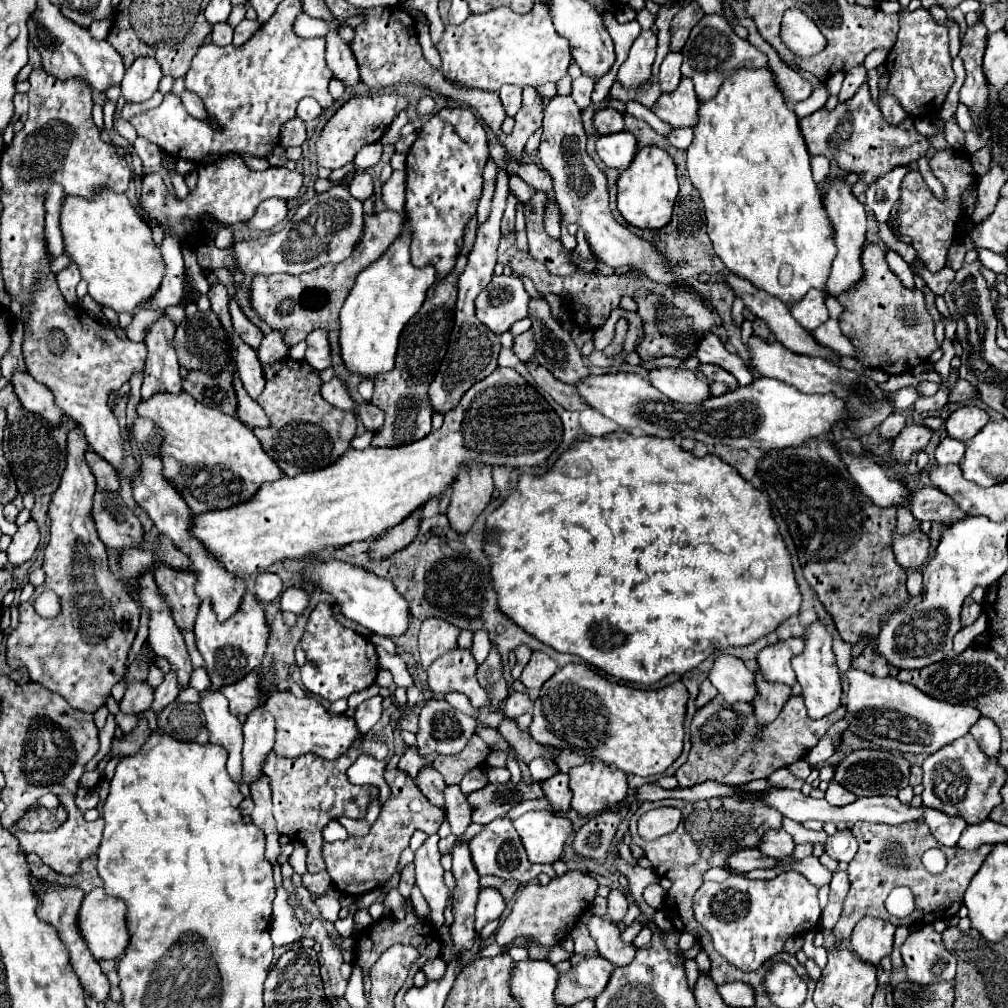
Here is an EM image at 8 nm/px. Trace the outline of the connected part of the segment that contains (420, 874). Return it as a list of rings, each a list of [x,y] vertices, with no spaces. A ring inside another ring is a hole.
[[[438,834],[428,836],[428,840],[416,850],[416,886],[424,894],[430,906],[430,920],[436,928],[444,924],[444,908],[448,906],[448,898],[452,892],[444,884],[444,868],[440,866],[438,852]]]

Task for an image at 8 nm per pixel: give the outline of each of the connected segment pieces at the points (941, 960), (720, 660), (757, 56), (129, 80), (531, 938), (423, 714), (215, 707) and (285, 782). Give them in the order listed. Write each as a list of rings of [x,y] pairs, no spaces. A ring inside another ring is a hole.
[[[922,926],[912,932],[900,948],[902,960],[906,964],[908,980],[914,984],[936,984],[954,980],[956,958],[944,948],[940,934],[934,926]]]
[[[720,654],[714,660],[714,666],[708,678],[728,702],[738,702],[738,700],[752,702],[752,698],[756,696],[756,686],[752,682],[754,674],[736,656]]]
[[[704,16],[702,22],[692,28],[690,38],[682,48],[682,54],[684,54],[682,76],[692,78],[694,88],[696,88],[696,96],[700,102],[710,100],[718,92],[722,82],[740,68],[748,68],[748,70],[768,68],[772,72],[772,68],[768,64],[768,56],[764,52],[760,52],[748,40],[738,38],[734,34],[734,30],[728,26],[728,22],[724,20],[724,16]]]
[[[136,58],[122,80],[122,96],[128,102],[144,102],[156,90],[162,78],[162,68],[154,58]]]
[[[572,870],[572,872],[566,872],[558,878],[554,878],[548,886],[542,886],[538,882],[530,882],[526,884],[520,892],[518,892],[518,898],[512,906],[512,912],[510,916],[502,922],[502,926],[496,930],[496,942],[500,946],[506,946],[516,938],[526,938],[528,940],[529,957],[533,960],[546,960],[548,958],[548,952],[556,946],[556,944],[562,944],[562,940],[572,932],[572,928],[578,924],[578,918],[582,914],[582,910],[588,908],[588,902],[594,900],[596,896],[596,888],[598,888],[598,882],[594,878],[590,878],[586,872],[580,872],[580,870]]]
[[[428,700],[424,704],[424,708],[420,710],[420,730],[416,734],[418,736],[418,752],[422,758],[426,758],[432,752],[444,754],[444,756],[454,756],[464,750],[464,746],[468,744],[470,736],[476,732],[478,726],[498,728],[502,718],[504,718],[502,712],[492,714],[488,710],[484,710],[484,714],[480,714],[480,716],[468,716],[468,714],[462,714],[460,710],[454,710],[446,700]]]
[[[202,692],[200,708],[206,716],[206,728],[210,732],[210,742],[220,744],[228,750],[228,774],[240,784],[242,782],[242,724],[228,710],[228,700],[218,692]]]
[[[364,736],[356,740],[340,758],[336,760],[324,760],[316,754],[302,754],[296,758],[284,758],[274,752],[268,754],[264,762],[264,774],[270,778],[272,794],[274,794],[274,818],[278,824],[278,832],[290,836],[292,840],[300,840],[308,848],[308,872],[316,874],[324,870],[324,860],[320,858],[322,850],[322,828],[334,818],[334,816],[348,816],[348,818],[364,818],[370,802],[370,794],[378,794],[372,786],[354,786],[346,770],[354,764],[354,760],[360,754],[378,756],[382,760],[384,748],[388,748],[386,742],[374,742]]]

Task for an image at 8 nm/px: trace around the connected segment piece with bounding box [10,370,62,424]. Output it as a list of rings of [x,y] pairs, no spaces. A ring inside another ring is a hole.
[[[18,370],[12,374],[10,384],[12,384],[14,394],[18,396],[20,404],[28,412],[40,414],[42,418],[46,418],[52,424],[58,424],[60,422],[62,410],[54,404],[52,392],[44,384],[36,382],[28,372],[18,372]]]

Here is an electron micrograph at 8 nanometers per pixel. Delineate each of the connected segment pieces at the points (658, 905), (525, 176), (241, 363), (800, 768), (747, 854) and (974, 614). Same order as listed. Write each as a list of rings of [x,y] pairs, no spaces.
[[[650,884],[646,890],[644,890],[644,900],[646,904],[652,908],[652,910],[664,910],[664,896],[666,892],[660,888],[660,884]]]
[[[507,160],[508,170],[518,174],[527,184],[533,186],[536,190],[546,193],[550,200],[556,200],[554,196],[554,184],[547,172],[540,170],[536,164],[530,163],[519,165],[515,161]]]
[[[238,340],[236,344],[236,366],[246,392],[256,400],[264,390],[264,372],[256,358],[256,350],[242,340]]]
[[[800,759],[796,761],[794,764],[791,764],[790,766],[788,766],[788,769],[796,777],[803,780],[806,780],[806,778],[811,773],[811,767],[804,759]]]
[[[738,848],[736,852],[732,852],[728,856],[728,864],[734,870],[750,872],[750,870],[756,870],[756,868],[770,868],[770,866],[776,864],[776,860],[760,854],[760,850],[756,850],[756,848]]]
[[[968,596],[964,600],[964,606],[962,606],[962,626],[970,626],[972,622],[976,622],[976,618],[982,614],[982,606],[976,604],[972,600],[972,596]]]

